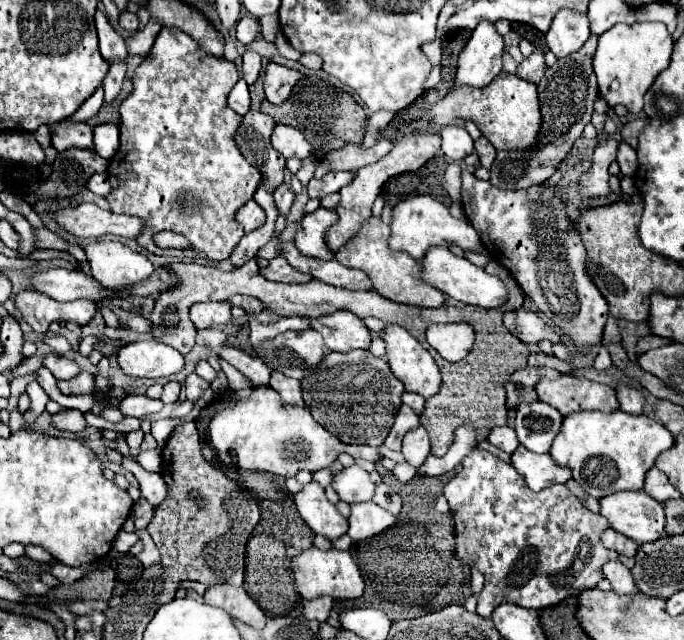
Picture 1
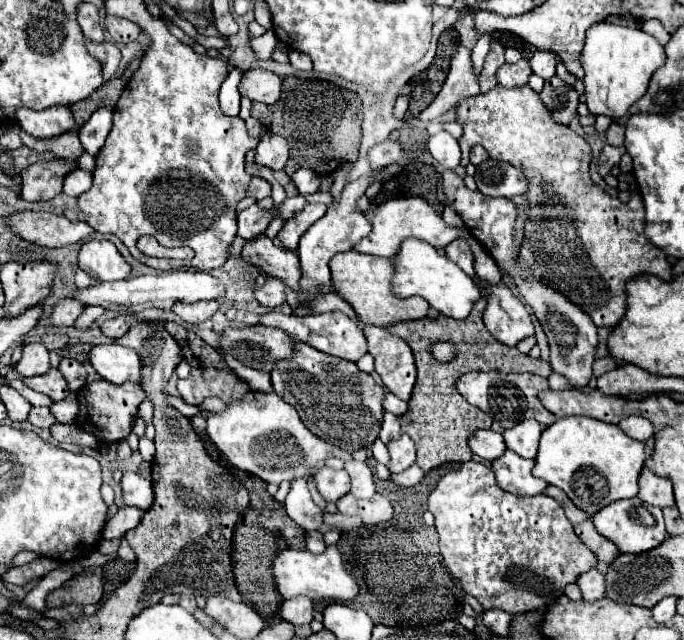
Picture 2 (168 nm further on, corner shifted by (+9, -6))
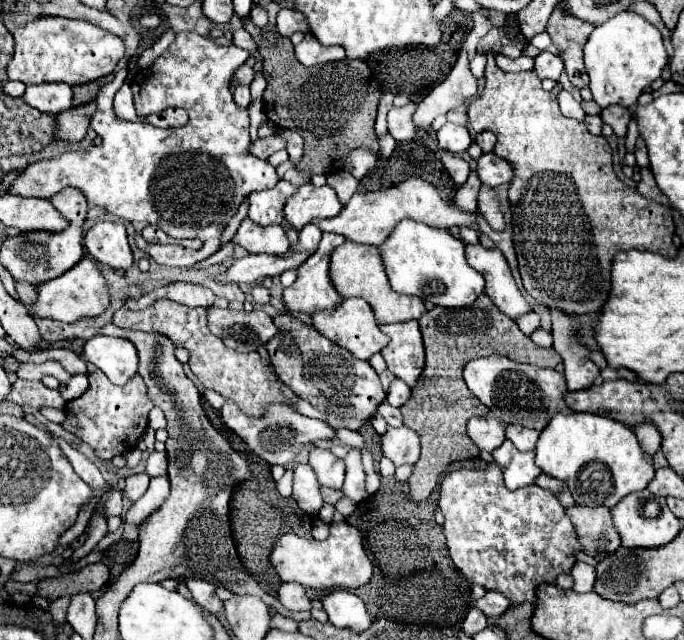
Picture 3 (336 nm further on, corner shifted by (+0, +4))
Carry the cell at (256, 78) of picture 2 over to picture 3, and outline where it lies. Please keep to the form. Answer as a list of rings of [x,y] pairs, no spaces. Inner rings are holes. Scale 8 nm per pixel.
[[[243,64],[243,66],[239,66],[237,70],[235,70],[235,74],[233,74],[233,84],[235,84],[235,80],[237,80],[237,84],[251,84],[251,80],[255,78],[255,72],[253,72],[253,68],[251,66],[247,66],[247,64]]]

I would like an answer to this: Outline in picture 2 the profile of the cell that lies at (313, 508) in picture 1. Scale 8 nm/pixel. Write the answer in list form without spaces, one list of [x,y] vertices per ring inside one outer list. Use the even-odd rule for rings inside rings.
[[[304,478],[292,480],[292,488],[286,496],[284,508],[288,516],[306,532],[314,532],[324,524],[324,512],[312,502],[312,496],[308,492]]]

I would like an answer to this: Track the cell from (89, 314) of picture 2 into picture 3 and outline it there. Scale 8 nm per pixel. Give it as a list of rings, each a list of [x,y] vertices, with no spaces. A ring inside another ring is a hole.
[[[173,282],[173,284],[167,284],[167,286],[151,292],[151,294],[145,294],[145,296],[141,296],[137,300],[127,300],[125,306],[131,308],[131,310],[141,310],[141,308],[147,308],[149,304],[153,304],[159,298],[169,298],[169,300],[185,304],[185,306],[203,306],[203,308],[209,308],[209,306],[213,306],[215,294],[209,288],[199,286],[199,284]]]

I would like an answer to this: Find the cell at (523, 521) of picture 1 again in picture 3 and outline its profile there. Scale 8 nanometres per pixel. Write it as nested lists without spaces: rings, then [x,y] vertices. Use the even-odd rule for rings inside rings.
[[[491,462],[485,470],[455,470],[447,474],[439,490],[439,508],[445,516],[443,534],[453,564],[463,572],[469,582],[481,584],[485,590],[497,590],[511,600],[511,604],[535,602],[535,590],[539,582],[553,582],[559,572],[569,572],[575,564],[575,554],[581,550],[571,520],[565,516],[565,508],[557,504],[553,492],[545,492],[537,484],[529,484],[521,490],[507,490],[501,470]]]

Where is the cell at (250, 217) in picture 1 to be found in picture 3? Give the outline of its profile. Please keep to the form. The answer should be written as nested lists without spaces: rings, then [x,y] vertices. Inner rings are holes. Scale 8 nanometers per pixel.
[[[279,180],[275,188],[271,190],[261,190],[261,192],[251,192],[247,196],[249,204],[249,218],[261,226],[269,224],[283,224],[283,206],[285,200],[295,192],[295,186],[289,184],[287,180]]]

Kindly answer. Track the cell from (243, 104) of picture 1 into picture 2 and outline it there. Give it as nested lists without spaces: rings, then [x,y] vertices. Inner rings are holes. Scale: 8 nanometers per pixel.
[[[234,68],[220,88],[220,108],[226,116],[238,116],[240,112],[240,92],[238,92],[240,78],[242,78],[240,72]]]

